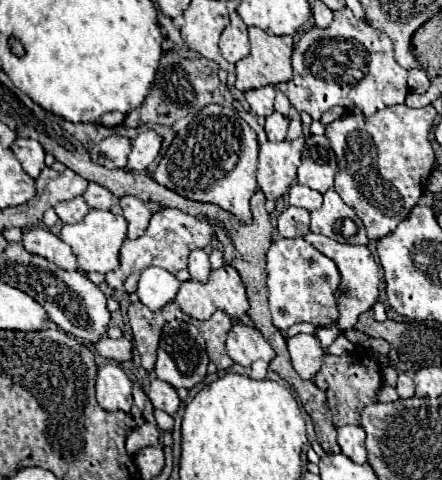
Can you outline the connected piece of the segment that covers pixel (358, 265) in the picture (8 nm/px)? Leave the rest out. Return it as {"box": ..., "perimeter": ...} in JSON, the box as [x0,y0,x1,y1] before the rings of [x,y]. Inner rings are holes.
{"box":[304,233,380,333],"perimeter":[[[306,233],[304,239],[314,245],[320,253],[324,253],[326,257],[330,257],[342,275],[342,295],[340,295],[340,319],[338,319],[338,329],[340,333],[352,329],[356,325],[356,319],[360,313],[368,311],[374,307],[374,303],[378,301],[380,295],[380,275],[378,275],[378,263],[374,261],[374,255],[370,253],[368,247],[360,247],[360,245],[344,245],[338,243],[326,235],[316,235],[316,233]]]}

